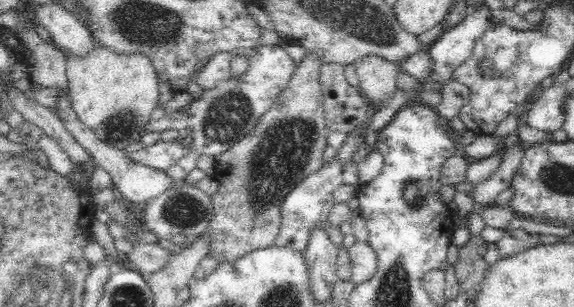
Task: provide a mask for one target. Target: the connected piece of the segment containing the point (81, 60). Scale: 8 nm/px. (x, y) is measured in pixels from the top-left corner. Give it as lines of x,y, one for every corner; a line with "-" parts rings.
96,42
92,52
86,56
67,56
66,71
71,107
76,111
77,117
88,128
92,129
100,140
110,146
125,150
128,144
139,142
150,122
150,114
158,104
158,74
152,62
144,54
117,54

